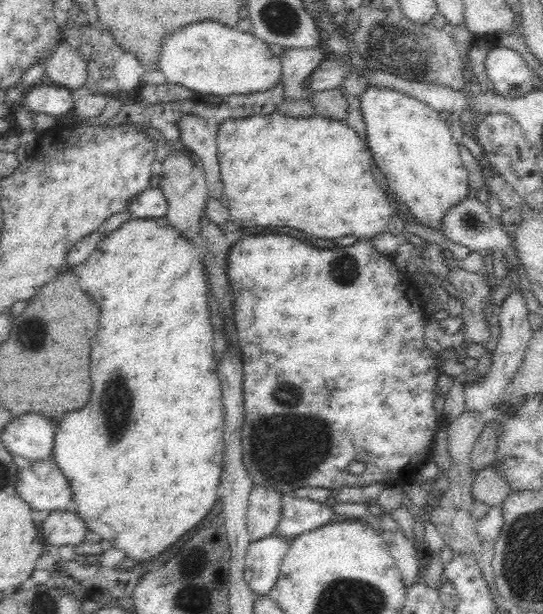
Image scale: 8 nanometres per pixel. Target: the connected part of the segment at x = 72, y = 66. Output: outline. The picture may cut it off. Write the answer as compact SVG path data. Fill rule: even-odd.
M62 41L44 61L44 80L70 91L88 86L88 68L82 56Z

